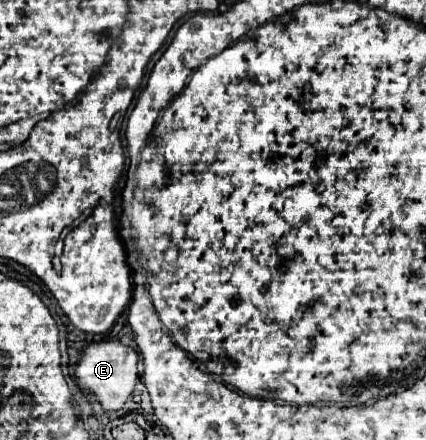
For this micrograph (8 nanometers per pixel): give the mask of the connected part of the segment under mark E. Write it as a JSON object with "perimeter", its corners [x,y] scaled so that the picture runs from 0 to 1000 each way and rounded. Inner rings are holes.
{"perimeter":[[[284,773],[209,777],[195,791],[190,818],[176,832],[176,855],[185,864],[185,877],[218,891],[246,932],[279,932],[289,927],[293,909],[308,900],[317,868],[326,859],[322,823],[326,823],[326,805],[308,786],[289,782]]]}

